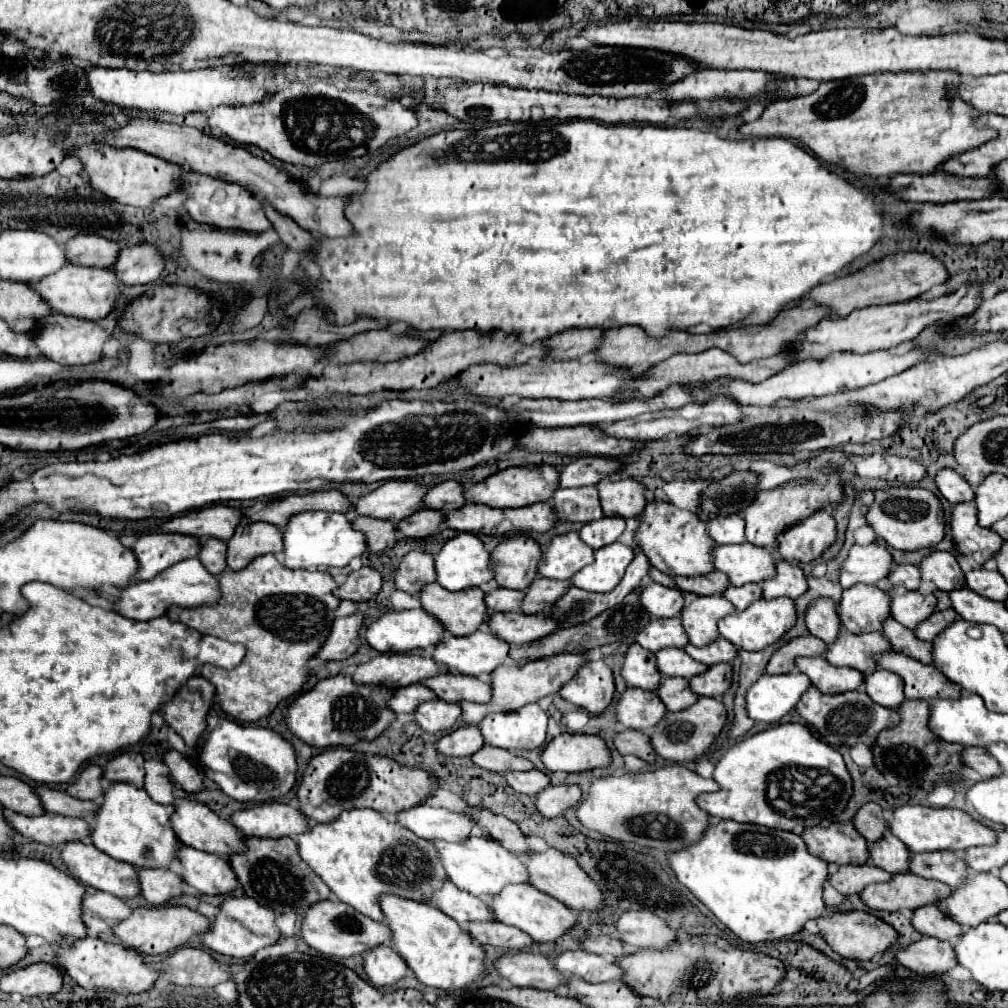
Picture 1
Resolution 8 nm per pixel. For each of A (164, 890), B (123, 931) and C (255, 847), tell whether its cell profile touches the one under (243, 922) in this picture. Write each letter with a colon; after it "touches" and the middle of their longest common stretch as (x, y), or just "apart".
A: apart
B: touches (206, 931)
C: touches (260, 903)

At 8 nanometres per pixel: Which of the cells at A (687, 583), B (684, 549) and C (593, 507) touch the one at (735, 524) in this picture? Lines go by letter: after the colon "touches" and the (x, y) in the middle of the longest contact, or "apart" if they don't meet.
A: apart
B: touches (709, 534)
C: apart

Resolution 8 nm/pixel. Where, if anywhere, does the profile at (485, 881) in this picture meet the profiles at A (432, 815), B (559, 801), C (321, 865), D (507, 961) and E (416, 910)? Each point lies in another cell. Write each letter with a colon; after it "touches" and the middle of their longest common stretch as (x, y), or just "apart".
A: touches (453, 841)
B: apart
C: touches (441, 858)
D: apart
E: apart

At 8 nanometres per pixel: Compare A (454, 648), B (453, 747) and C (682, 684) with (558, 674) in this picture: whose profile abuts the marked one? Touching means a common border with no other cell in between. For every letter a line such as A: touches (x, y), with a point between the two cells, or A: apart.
A: touches (500, 665)
B: touches (469, 724)
C: apart

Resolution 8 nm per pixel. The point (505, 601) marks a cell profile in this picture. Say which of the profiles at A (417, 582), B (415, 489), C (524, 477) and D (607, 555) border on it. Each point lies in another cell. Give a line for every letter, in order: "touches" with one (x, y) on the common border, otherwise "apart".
A: apart
B: apart
C: apart
D: apart

